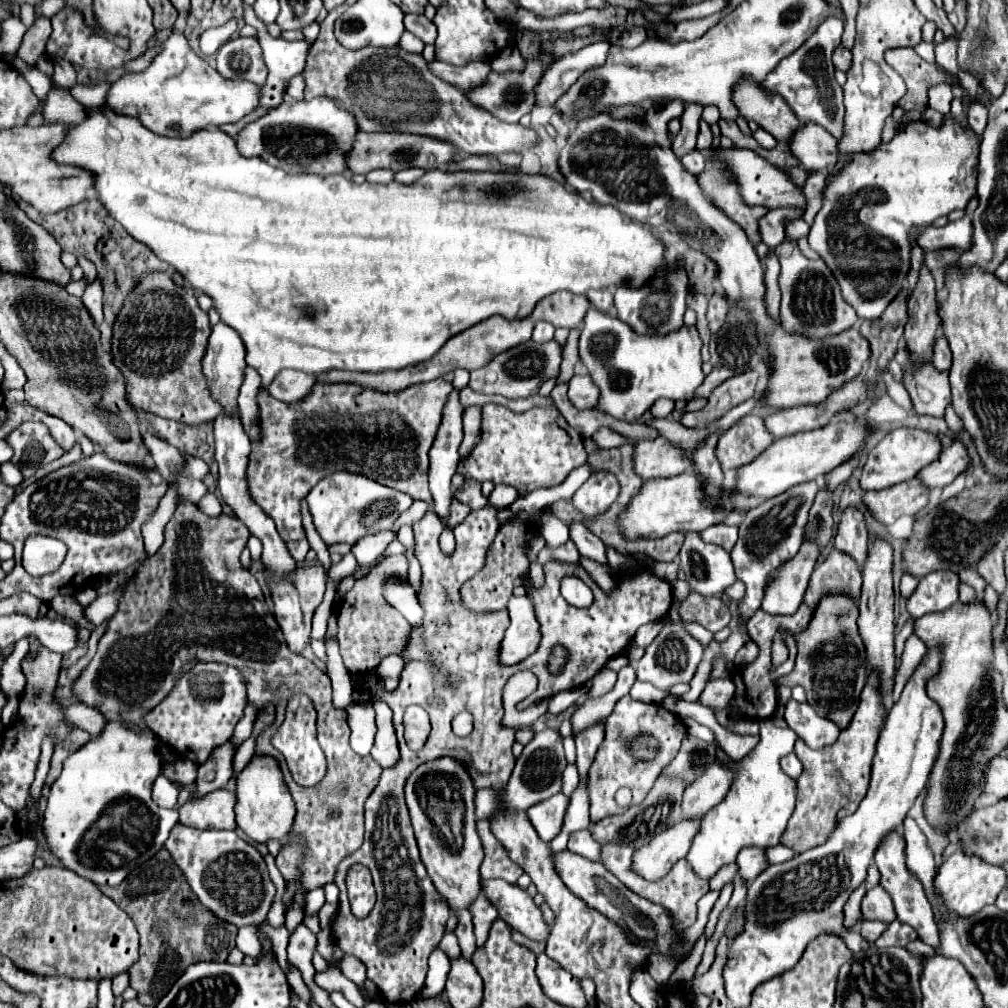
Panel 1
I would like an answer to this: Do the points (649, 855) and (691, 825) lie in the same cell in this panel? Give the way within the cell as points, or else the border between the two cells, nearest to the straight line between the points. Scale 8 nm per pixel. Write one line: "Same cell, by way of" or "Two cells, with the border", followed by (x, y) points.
Same cell, by way of (657, 856)

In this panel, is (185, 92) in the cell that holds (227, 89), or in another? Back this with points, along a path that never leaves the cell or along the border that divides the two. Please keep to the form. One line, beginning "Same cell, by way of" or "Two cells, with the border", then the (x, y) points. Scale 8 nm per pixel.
Same cell, by way of (206, 91)

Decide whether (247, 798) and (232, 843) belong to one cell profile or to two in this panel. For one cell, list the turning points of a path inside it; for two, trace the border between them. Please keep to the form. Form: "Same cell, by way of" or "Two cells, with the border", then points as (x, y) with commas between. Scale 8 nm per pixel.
Two cells, with the border (237, 830), (238, 832), (240, 832), (240, 834), (242, 834), (242, 836), (245, 836), (249, 841), (255, 844)

